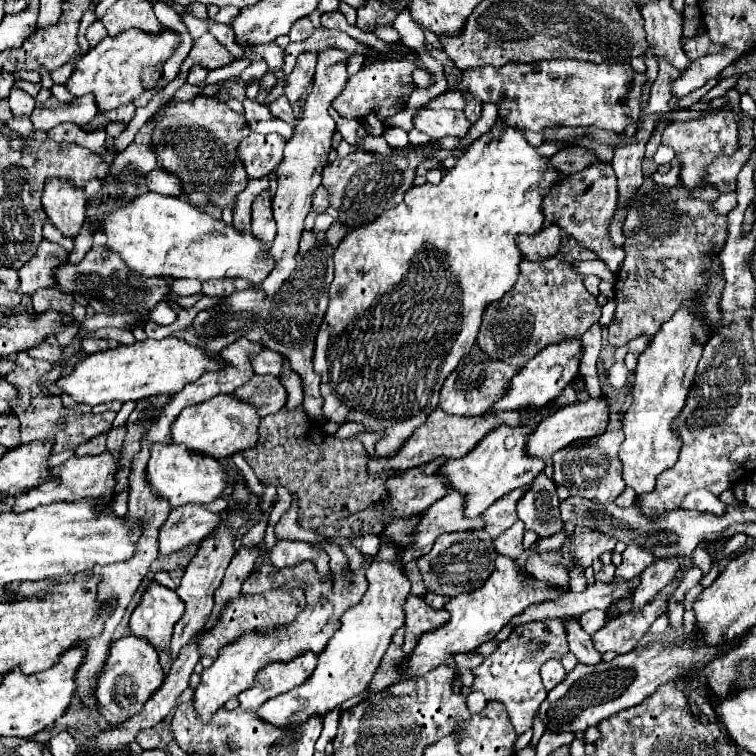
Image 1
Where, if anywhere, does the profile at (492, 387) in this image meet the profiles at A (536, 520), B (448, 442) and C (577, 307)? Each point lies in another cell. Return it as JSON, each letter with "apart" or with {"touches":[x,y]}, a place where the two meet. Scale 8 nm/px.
{"A":"apart","B":{"touches":[461,415]},"C":{"touches":[496,358]}}

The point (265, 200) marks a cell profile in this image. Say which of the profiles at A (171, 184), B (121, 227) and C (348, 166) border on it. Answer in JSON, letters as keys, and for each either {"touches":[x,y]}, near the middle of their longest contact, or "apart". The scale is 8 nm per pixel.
{"A":"apart","B":{"touches":[258,239]},"C":"apart"}

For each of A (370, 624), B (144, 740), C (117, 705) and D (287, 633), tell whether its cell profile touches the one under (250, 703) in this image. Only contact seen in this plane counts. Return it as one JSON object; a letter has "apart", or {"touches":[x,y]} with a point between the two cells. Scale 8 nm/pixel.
{"A":{"touches":[293,687]},"B":"apart","C":"apart","D":{"touches":[275,662]}}

